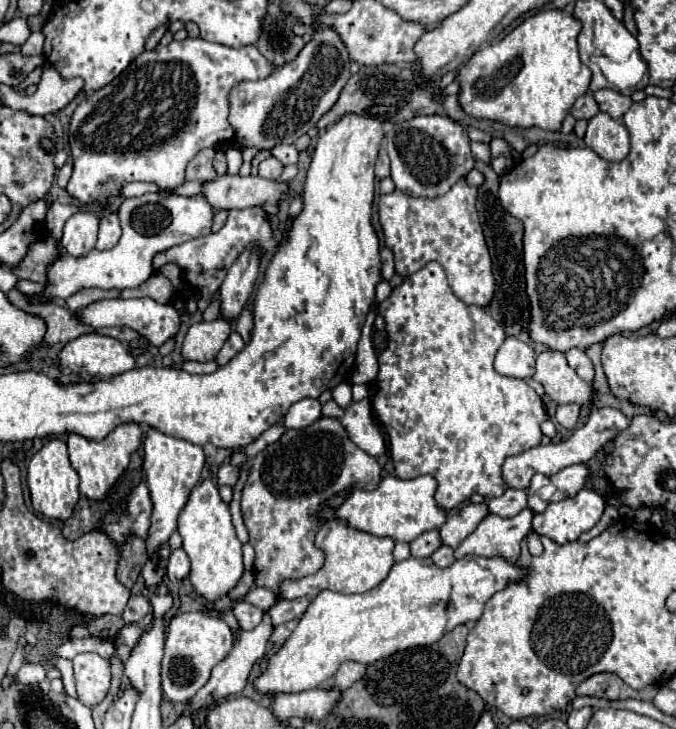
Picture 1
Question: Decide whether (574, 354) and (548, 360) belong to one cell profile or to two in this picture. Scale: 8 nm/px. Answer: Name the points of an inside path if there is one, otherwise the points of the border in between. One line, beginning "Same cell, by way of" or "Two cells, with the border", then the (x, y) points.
Two cells, with the border (565, 354), (565, 359), (567, 359), (567, 363), (577, 372), (577, 375), (581, 377), (583, 381), (586, 381), (587, 383), (591, 384)

